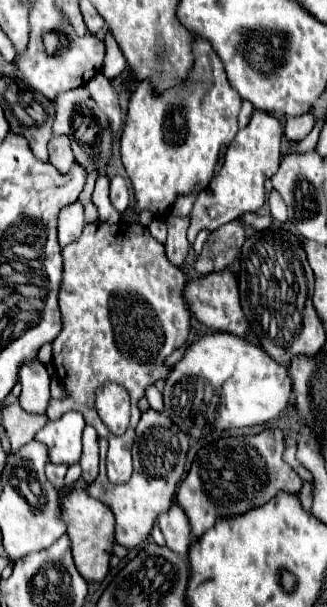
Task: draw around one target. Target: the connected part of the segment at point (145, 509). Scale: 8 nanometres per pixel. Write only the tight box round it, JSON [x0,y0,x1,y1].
[87,409,189,549]

